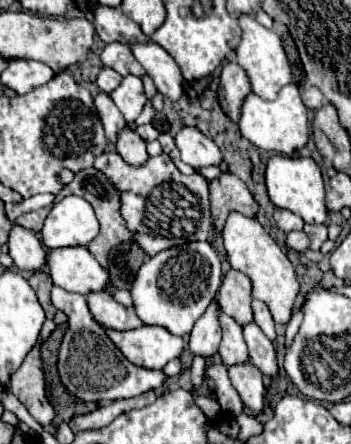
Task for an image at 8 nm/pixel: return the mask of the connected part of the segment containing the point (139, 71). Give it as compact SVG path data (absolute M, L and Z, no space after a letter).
M111 42L103 48L101 52L101 62L109 68L113 68L115 72L119 72L121 76L127 76L127 74L135 74L135 76L143 76L145 70L141 68L141 64L133 58L131 50L121 44L121 42Z

